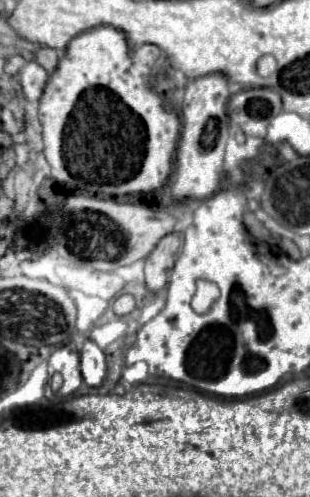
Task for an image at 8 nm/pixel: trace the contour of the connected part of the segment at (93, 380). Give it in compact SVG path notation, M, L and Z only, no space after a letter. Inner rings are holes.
M89 338L85 340L83 350L81 350L81 374L83 374L85 384L89 386L101 386L105 378L105 354Z

